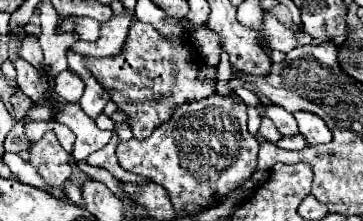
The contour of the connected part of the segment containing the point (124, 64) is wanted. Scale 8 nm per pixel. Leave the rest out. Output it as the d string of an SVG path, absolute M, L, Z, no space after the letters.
M144 22L130 26L128 36L130 38L128 46L124 46L124 54L116 58L102 58L100 62L86 58L86 64L96 80L110 92L118 108L130 114L128 124L132 126L136 138L146 138L146 134L152 132L160 122L166 122L168 114L172 114L180 102L204 98L216 92L212 82L198 78L198 62L194 60L188 38L168 40Z

